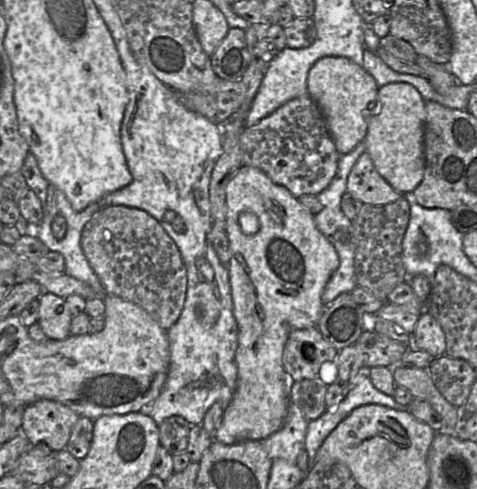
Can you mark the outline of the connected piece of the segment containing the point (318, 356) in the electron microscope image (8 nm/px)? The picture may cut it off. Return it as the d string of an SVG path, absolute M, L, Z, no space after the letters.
M317 327L292 330L283 350L283 367L294 382L320 378L322 365L335 361L337 353Z

